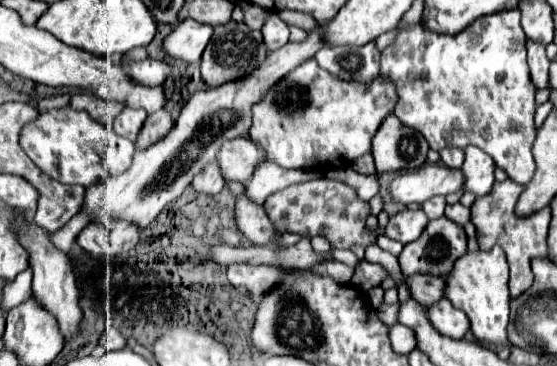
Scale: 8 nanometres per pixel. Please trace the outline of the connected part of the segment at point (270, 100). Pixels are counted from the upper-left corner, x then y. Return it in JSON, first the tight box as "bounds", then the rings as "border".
{"bounds":[250,58,398,168],"border":[[[312,58],[282,78],[266,100],[254,106],[250,138],[262,144],[270,160],[282,168],[342,168],[344,158],[348,166],[370,152],[376,130],[394,112],[396,102],[398,92],[384,74],[378,74],[370,84],[346,82],[322,70]]]}

